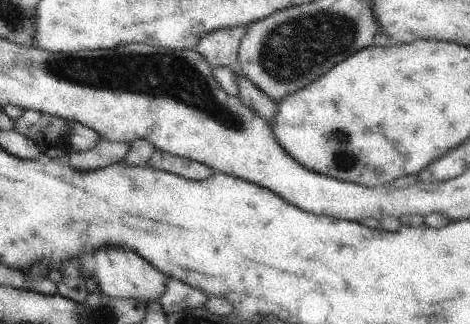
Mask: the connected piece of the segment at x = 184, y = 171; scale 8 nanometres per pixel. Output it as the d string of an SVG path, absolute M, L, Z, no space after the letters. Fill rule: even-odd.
M157 149L150 158L147 166L155 167L160 171L167 171L194 181L202 181L214 173L211 167L200 162L171 154Z

